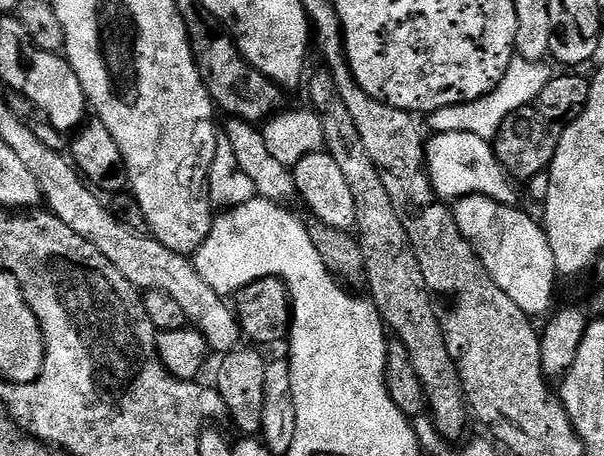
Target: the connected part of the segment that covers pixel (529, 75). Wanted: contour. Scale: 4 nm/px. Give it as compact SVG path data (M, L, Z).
M512 60L509 71L503 77L492 93L477 101L469 101L465 105L454 105L445 109L439 109L430 114L432 130L435 133L468 133L469 135L481 135L488 139L494 138L503 127L503 122L519 109L525 108L530 101L539 96L540 91L547 86L549 72L546 64L537 61Z

